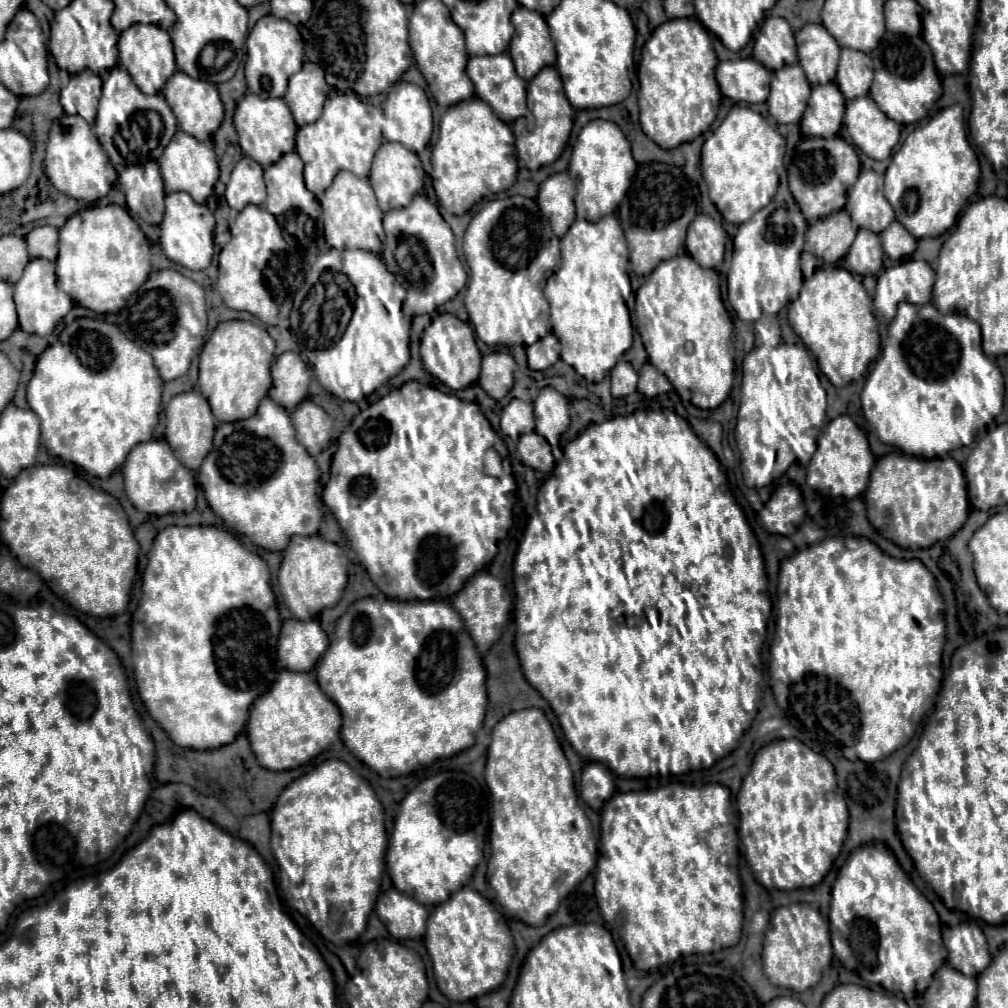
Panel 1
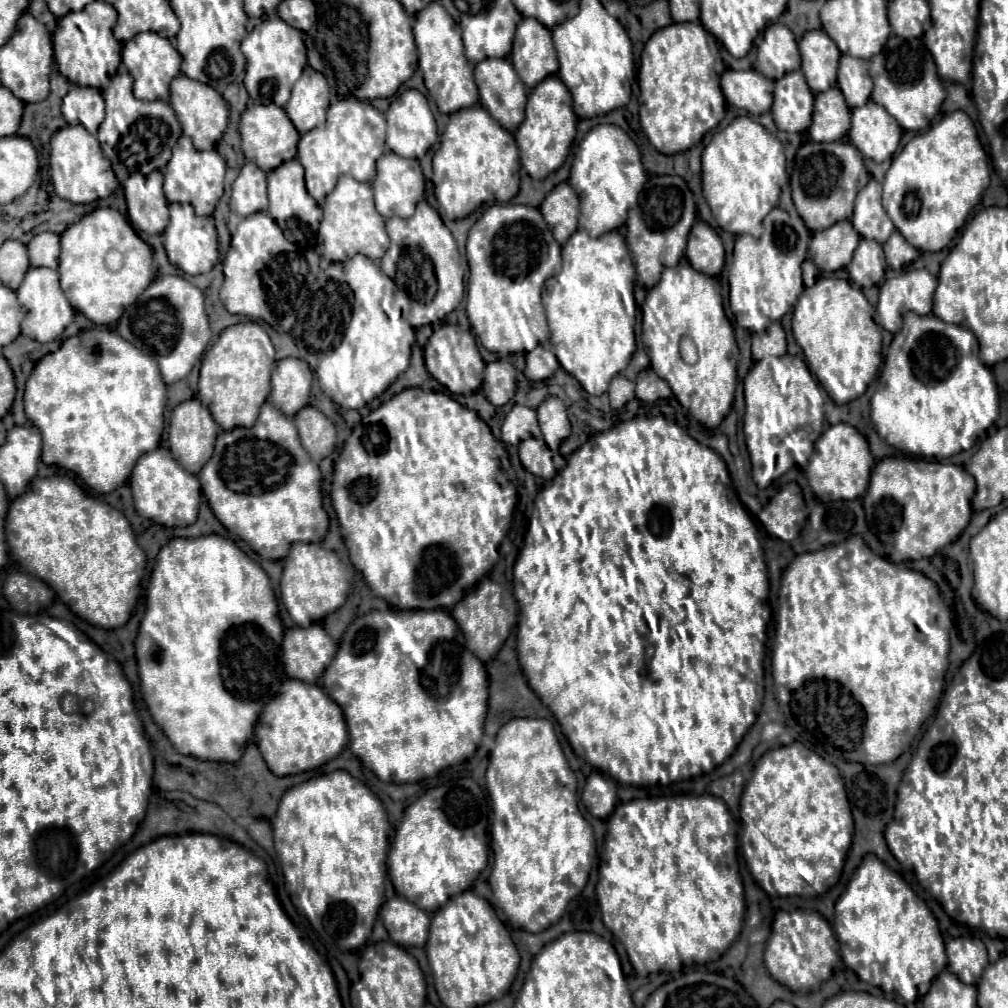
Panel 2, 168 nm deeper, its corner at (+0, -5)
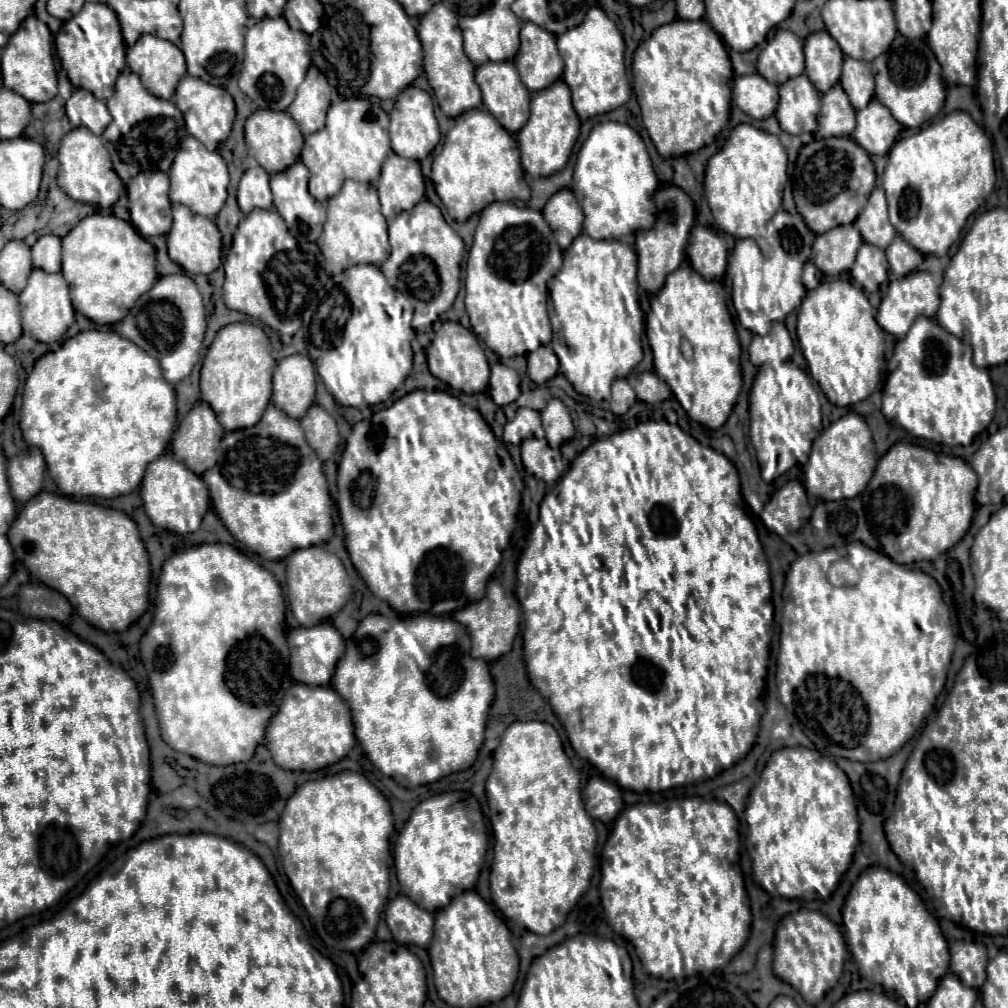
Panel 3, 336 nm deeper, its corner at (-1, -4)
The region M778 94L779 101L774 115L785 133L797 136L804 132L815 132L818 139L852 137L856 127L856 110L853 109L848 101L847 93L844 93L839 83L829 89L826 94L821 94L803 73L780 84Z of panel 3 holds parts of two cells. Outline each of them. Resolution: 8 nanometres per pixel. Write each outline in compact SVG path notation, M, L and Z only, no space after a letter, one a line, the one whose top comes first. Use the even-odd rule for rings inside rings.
M806 74L787 79L778 87L779 101L774 115L785 133L813 133L818 126L822 94L808 81Z
M839 83L822 94L817 122L815 134L818 139L852 137L856 127L856 110Z

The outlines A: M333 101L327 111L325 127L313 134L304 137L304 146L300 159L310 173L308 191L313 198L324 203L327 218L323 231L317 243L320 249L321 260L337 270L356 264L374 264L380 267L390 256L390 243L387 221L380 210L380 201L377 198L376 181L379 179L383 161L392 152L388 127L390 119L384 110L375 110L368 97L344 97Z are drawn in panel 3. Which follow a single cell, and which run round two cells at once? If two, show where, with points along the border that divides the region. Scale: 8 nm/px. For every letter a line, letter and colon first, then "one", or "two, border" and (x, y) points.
A: two, border (374, 184), (347, 178), (341, 184), (336, 194), (325, 204)

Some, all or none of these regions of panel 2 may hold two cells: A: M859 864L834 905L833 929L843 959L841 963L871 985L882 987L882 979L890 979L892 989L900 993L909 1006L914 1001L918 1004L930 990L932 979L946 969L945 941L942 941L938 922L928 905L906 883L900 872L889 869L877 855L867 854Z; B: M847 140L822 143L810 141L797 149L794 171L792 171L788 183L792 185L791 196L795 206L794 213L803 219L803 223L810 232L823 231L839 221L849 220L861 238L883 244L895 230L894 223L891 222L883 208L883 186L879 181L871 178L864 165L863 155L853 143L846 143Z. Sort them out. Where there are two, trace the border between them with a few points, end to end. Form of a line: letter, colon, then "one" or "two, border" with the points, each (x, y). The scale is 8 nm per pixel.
A: one
B: two, border (871, 178), (856, 194), (852, 204), (850, 219)

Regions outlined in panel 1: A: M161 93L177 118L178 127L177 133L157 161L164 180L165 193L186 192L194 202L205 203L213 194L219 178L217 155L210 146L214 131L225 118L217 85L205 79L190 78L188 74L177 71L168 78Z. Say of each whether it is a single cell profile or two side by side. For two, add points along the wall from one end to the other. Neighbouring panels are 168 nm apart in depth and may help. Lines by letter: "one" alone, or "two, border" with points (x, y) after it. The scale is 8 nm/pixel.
A: two, border (178, 128), (194, 136), (209, 144)

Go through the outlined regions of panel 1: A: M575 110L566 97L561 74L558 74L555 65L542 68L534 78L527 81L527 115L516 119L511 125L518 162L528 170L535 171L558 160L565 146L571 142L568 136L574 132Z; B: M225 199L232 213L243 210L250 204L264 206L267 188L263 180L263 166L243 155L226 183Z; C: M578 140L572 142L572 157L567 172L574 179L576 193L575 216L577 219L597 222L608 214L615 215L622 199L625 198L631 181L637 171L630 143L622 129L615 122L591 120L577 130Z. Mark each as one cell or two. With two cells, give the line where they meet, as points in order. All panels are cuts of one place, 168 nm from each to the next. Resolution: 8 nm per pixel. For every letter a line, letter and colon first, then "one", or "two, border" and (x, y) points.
A: one
B: one
C: one

